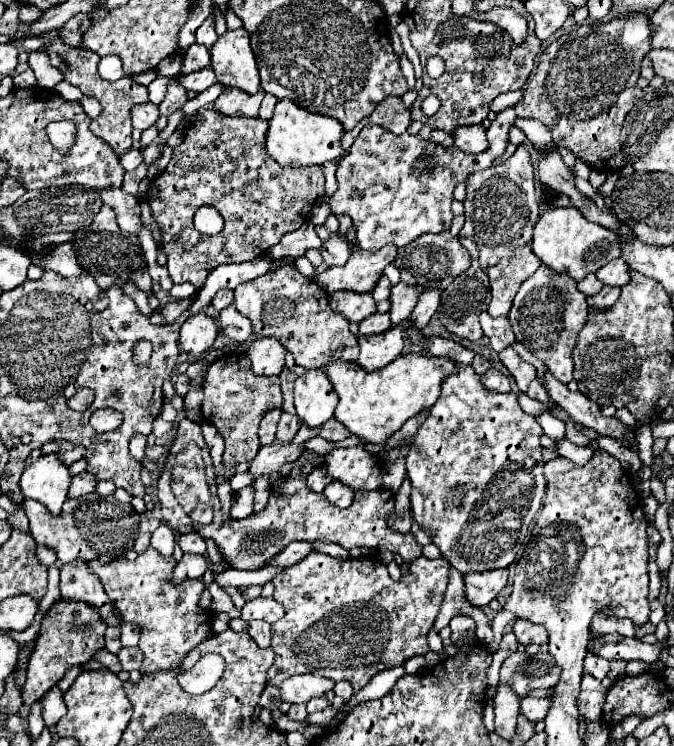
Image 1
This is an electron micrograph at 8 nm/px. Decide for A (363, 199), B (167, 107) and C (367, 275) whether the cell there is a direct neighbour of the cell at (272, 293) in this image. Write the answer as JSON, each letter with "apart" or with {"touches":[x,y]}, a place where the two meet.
{"A":"apart","B":"apart","C":{"touches":[321,286]}}

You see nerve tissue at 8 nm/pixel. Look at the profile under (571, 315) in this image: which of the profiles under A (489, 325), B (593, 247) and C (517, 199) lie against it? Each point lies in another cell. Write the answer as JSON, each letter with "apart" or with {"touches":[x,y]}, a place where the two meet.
{"A":{"touches":[511,328]},"B":{"touches":[559,272]},"C":{"touches":[519,288]}}

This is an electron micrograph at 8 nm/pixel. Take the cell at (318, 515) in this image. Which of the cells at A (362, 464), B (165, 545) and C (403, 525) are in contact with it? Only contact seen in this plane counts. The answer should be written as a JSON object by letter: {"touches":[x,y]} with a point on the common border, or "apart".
{"A":{"touches":[368,490]},"B":{"touches":[169,526]},"C":{"touches":[389,515]}}

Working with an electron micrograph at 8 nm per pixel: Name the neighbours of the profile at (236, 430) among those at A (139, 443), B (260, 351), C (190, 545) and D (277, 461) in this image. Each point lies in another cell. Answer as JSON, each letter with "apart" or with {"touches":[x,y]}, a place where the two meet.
{"A":"apart","B":{"touches":[254,372]},"C":"apart","D":{"touches":[256,454]}}

